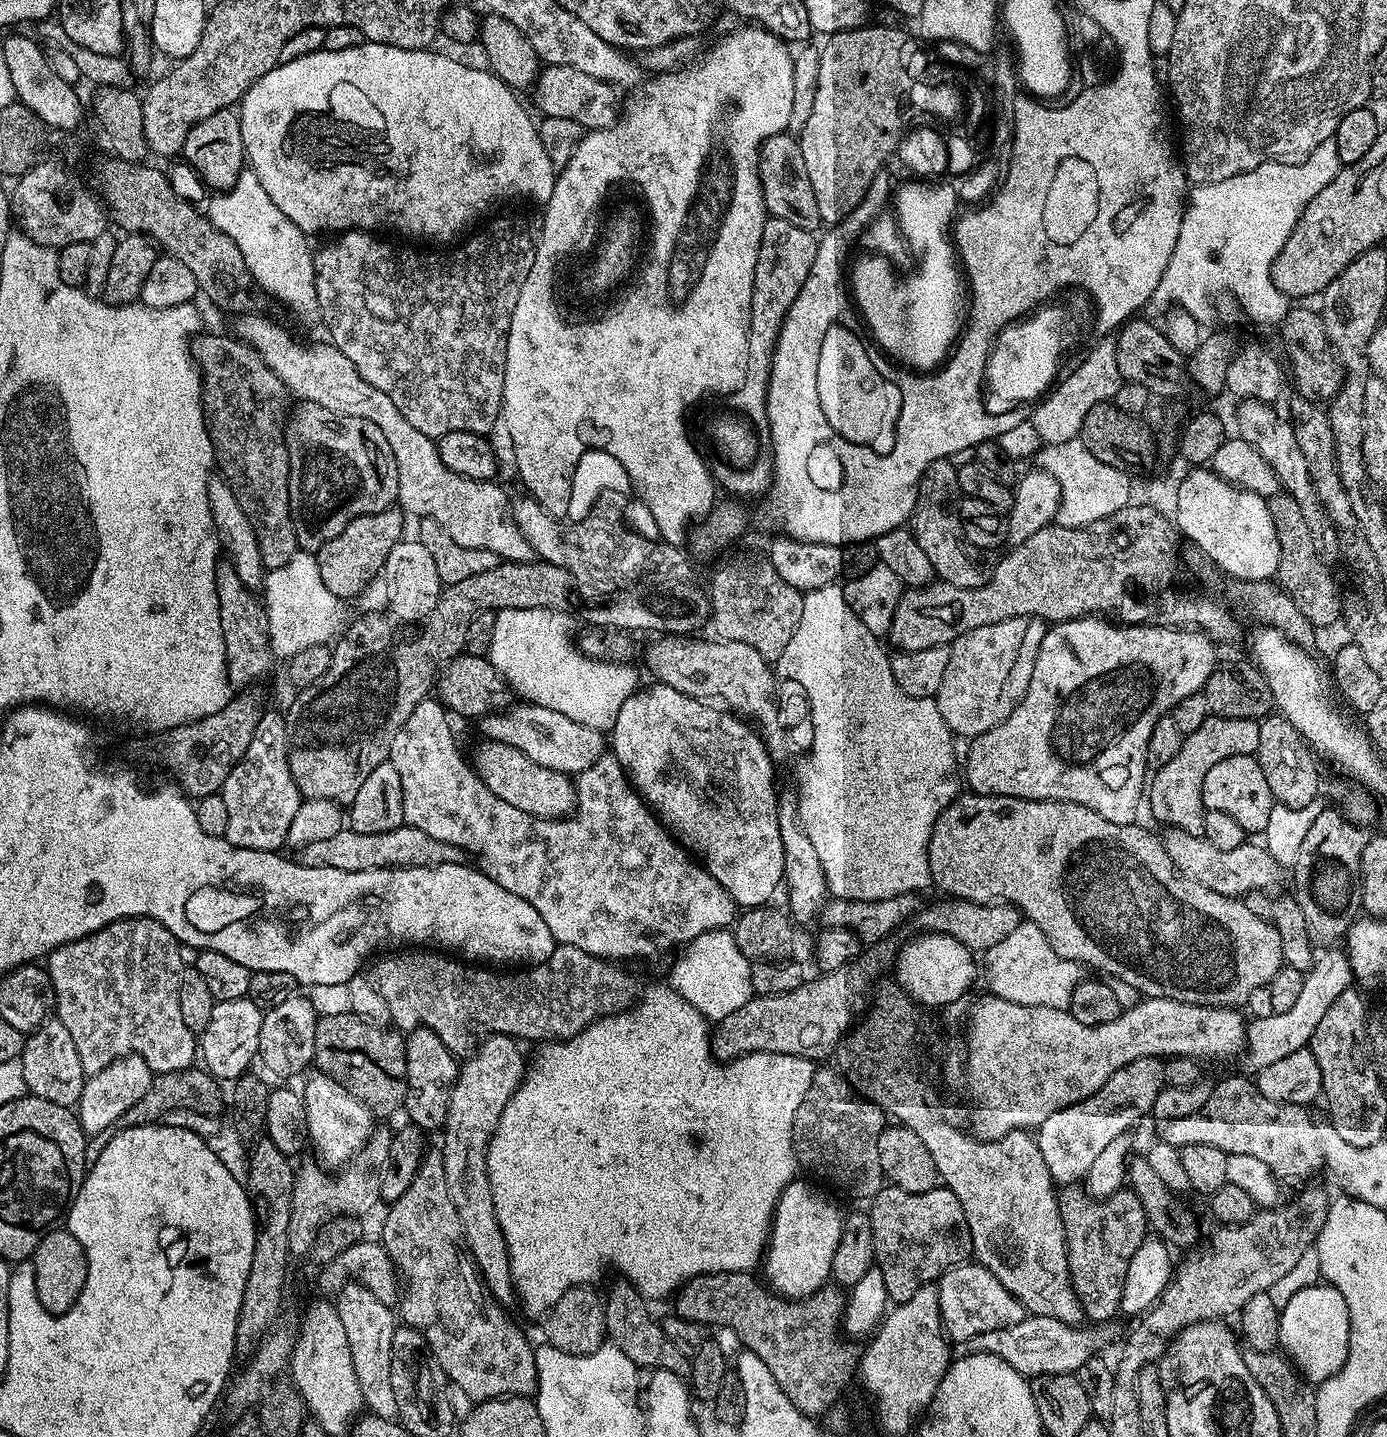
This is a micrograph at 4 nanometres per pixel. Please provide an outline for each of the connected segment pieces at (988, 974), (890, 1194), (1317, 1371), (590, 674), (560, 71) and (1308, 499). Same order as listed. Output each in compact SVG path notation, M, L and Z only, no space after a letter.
M1024 920L1013 933L988 948L982 960L982 976L983 979L985 976L986 984L990 987L987 989L993 996L1020 1005L1050 1006L1067 1011L1074 986L1082 979L1082 968L1076 961L1060 957L1049 946L1042 930Z
M885 1186L872 1197L867 1214L872 1227L874 1264L882 1270L889 1301L901 1304L914 1298L922 1286L939 1281L944 1273L969 1259L972 1243L966 1218L949 1188L937 1186L925 1192L907 1192Z
M1317 1282L1299 1290L1280 1308L1279 1347L1300 1375L1313 1385L1319 1386L1323 1380L1329 1380L1342 1370L1349 1342L1350 1310L1346 1310L1346 1298L1327 1282Z
M501 608L496 612L496 621L494 622L494 638L490 642L487 650L487 657L491 660L492 665L500 671L504 681L508 687L512 689L513 693L521 701L537 704L538 706L546 706L550 710L558 710L558 714L566 714L566 718L574 718L574 722L582 722L582 726L590 726L591 729L596 729L601 732L610 732L614 726L614 722L618 720L618 713L622 708L623 702L633 695L640 682L638 682L638 674L626 662L607 661L607 660L593 660L592 657L584 655L574 643L574 634L572 638L572 619L573 617L567 612L555 612L549 608Z
M547 65L541 67L536 78L534 93L536 104L544 116L554 118L574 118L585 130L609 128L616 123L622 112L621 101L616 101L617 89L604 80L590 78L574 66Z
M1240 400L1236 408L1236 428L1239 439L1250 442L1270 462L1274 474L1278 474L1280 487L1287 495L1296 499L1296 505L1306 514L1317 511L1316 491L1310 482L1310 470L1306 470L1306 458L1298 447L1298 438L1294 438L1294 430L1287 419L1284 420L1275 412L1272 404L1264 404L1260 400Z

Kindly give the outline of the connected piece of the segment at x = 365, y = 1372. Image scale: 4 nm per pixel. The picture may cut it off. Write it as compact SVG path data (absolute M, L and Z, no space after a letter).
M363 1286L341 1288L335 1306L342 1318L342 1326L346 1326L350 1358L354 1358L354 1374L358 1374L358 1390L362 1390L364 1408L373 1416L395 1421L398 1405L391 1385L391 1340L398 1327L397 1313Z

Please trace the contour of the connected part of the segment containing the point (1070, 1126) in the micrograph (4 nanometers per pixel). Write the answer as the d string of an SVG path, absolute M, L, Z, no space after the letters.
M1155 1056L1138 1058L1134 1062L1122 1066L1122 1070L1110 1074L1108 1081L1090 1098L1050 1114L1050 1118L1046 1118L1046 1122L1042 1122L1039 1128L1035 1129L1034 1135L1038 1150L1042 1152L1042 1162L1046 1162L1053 1181L1060 1186L1072 1186L1077 1183L1076 1179L1079 1181L1084 1178L1090 1170L1090 1166L1093 1165L1093 1161L1097 1160L1098 1154L1114 1138L1127 1133L1143 1116L1147 1117L1151 1113L1154 1098L1158 1098L1160 1089L1163 1087L1165 1087L1164 1064Z

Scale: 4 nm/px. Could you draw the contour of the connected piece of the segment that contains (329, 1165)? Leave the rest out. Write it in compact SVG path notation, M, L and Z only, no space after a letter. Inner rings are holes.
M316 1070L307 1077L302 1095L306 1106L306 1126L308 1144L320 1157L319 1163L328 1170L339 1170L361 1152L364 1144L374 1131L374 1117L367 1106L360 1104L358 1098L350 1094L340 1081ZM313 1075L313 1076L312 1076ZM312 1076L312 1077L311 1077ZM373 1123L373 1124L372 1124Z

